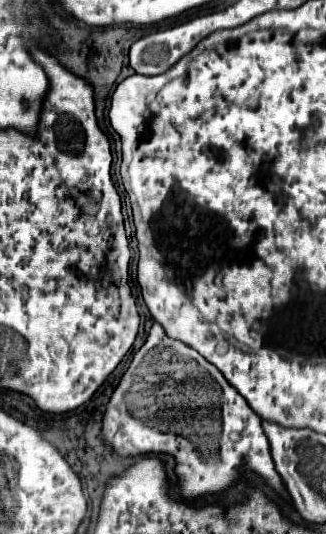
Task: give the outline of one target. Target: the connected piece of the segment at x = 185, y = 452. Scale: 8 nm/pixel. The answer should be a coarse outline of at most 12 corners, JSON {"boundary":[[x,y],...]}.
{"boundary":[[153,323],[111,395],[119,455],[169,453],[185,497],[241,467],[287,497],[261,417]]}

